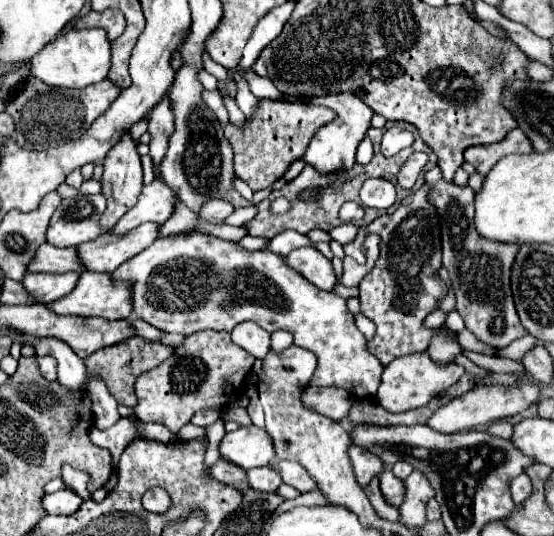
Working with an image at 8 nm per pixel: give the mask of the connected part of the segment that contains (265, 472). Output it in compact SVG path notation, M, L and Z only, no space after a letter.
M269 466L247 470L247 480L249 480L251 488L259 490L259 492L275 492L281 484L281 476Z

